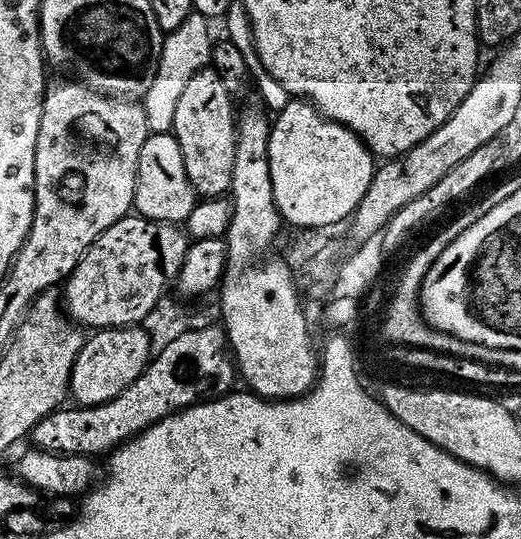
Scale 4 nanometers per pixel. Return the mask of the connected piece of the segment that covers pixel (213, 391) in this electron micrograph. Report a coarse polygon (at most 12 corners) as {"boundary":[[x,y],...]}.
{"boundary":[[224,327],[181,334],[107,403],[59,408],[29,438],[105,454],[163,417],[226,395]]}

